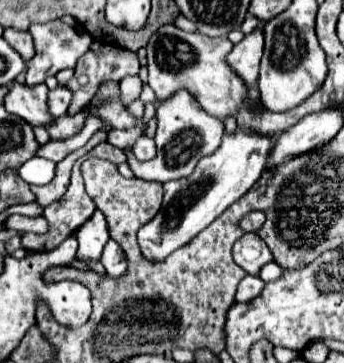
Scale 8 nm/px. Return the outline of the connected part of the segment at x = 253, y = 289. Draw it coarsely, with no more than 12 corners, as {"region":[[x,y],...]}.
{"region":[[245,276],[237,288],[237,302],[261,294],[265,282]]}

